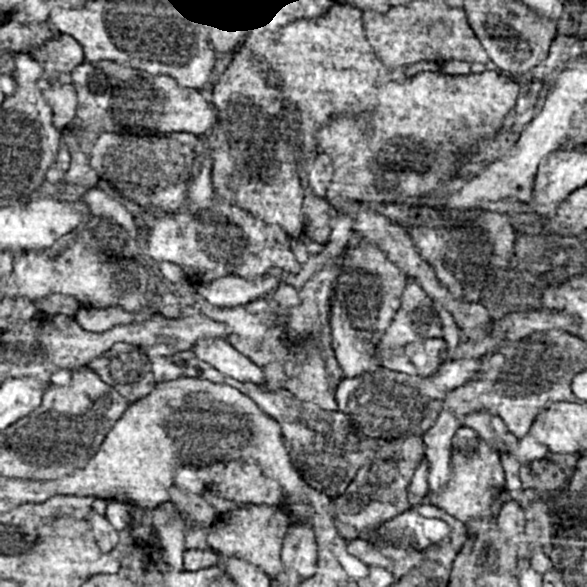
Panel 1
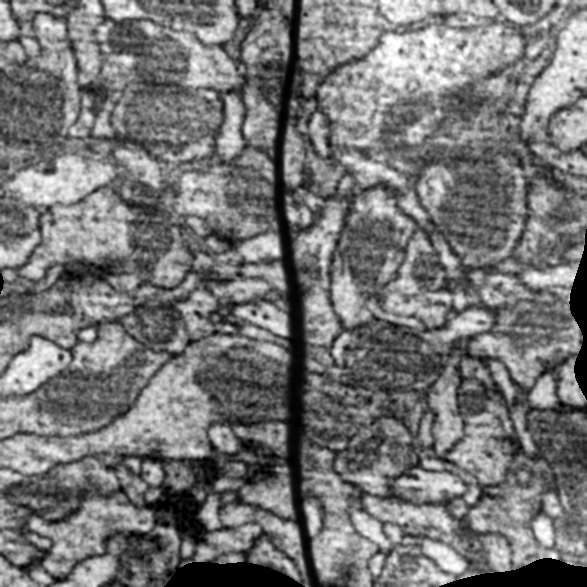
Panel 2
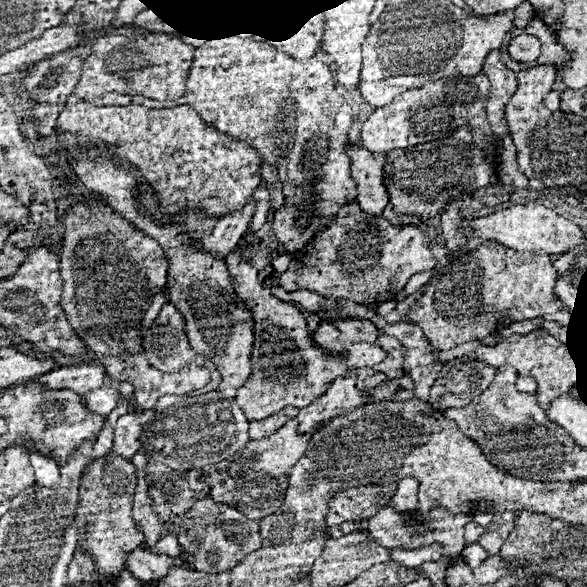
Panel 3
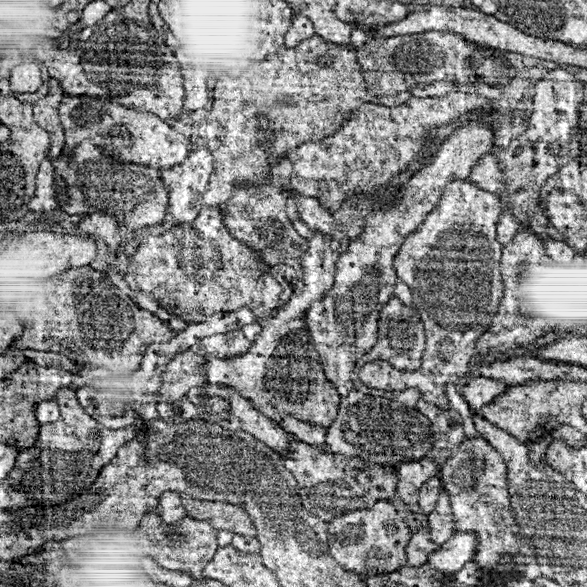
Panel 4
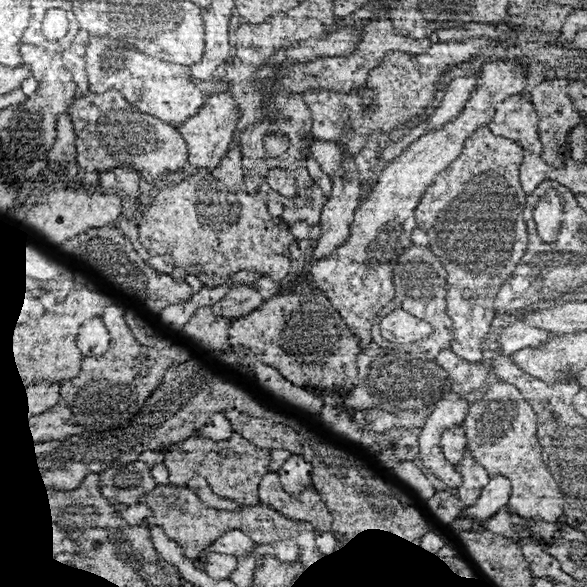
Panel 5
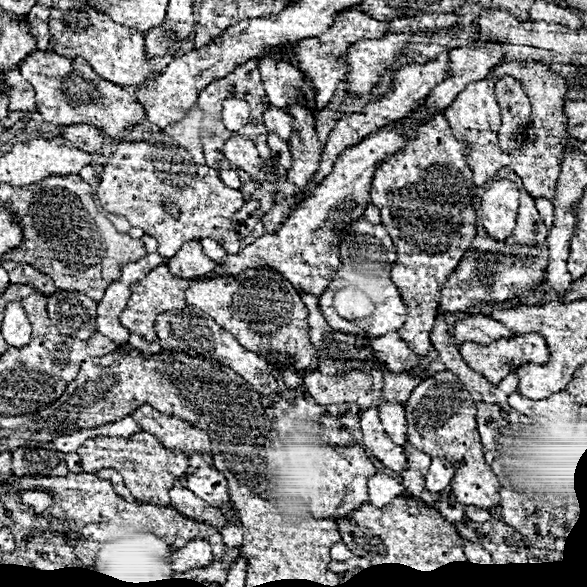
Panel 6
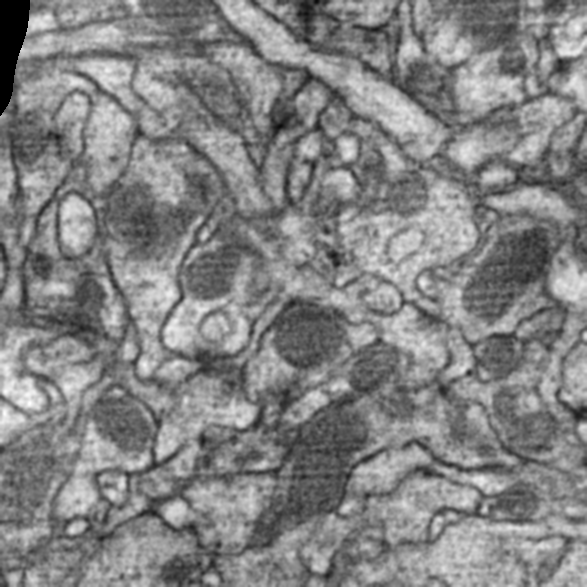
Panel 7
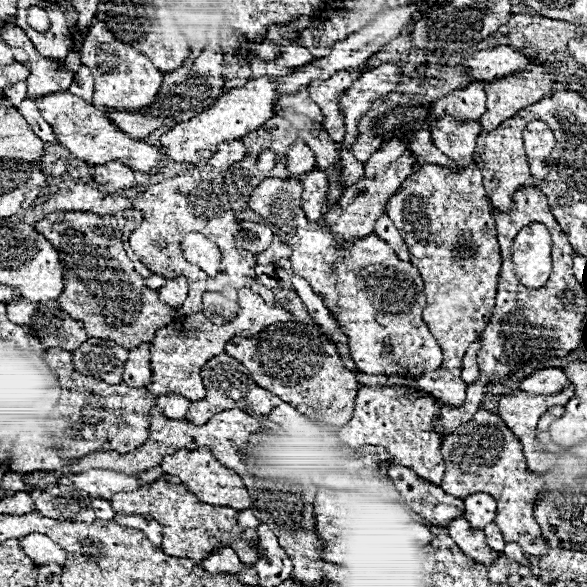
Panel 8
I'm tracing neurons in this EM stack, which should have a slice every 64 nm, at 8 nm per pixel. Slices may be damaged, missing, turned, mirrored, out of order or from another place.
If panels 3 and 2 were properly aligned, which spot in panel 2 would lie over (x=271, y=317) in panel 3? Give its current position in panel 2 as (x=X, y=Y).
(x=307, y=247)

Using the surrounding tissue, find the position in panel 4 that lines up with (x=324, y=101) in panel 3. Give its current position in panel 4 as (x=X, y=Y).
(x=224, y=113)

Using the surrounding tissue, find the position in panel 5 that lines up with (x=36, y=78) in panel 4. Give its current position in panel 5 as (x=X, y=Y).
(x=62, y=26)

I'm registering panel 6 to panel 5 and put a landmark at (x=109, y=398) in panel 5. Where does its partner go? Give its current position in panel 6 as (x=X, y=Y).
(x=30, y=382)

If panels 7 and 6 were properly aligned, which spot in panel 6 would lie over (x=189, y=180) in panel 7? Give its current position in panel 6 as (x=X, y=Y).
(x=389, y=159)

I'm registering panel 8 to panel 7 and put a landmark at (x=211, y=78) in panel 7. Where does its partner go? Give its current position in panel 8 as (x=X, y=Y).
(x=406, y=98)

